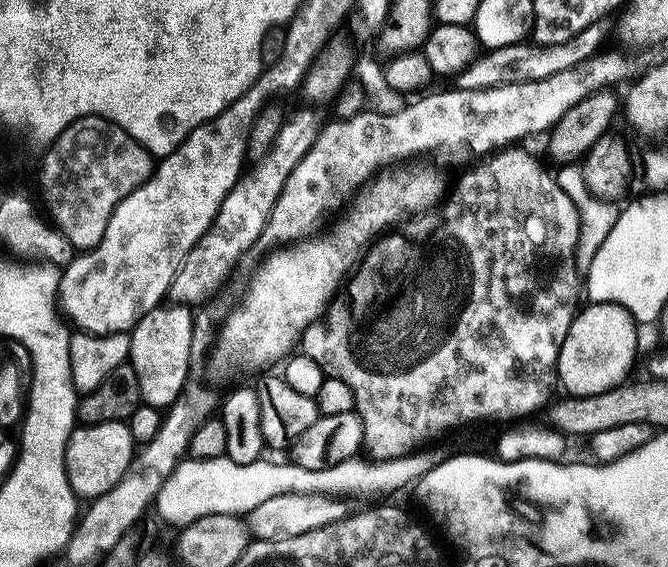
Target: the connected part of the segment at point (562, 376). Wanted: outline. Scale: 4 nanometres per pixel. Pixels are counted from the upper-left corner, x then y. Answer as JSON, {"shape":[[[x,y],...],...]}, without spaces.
{"shape":[[[589,303],[588,308],[581,307],[572,319],[570,330],[560,347],[560,353],[556,359],[556,376],[558,384],[569,396],[589,396],[590,394],[602,394],[606,390],[618,387],[629,379],[628,371],[636,360],[636,331],[638,325],[632,319],[632,315],[622,306],[617,304]]]}

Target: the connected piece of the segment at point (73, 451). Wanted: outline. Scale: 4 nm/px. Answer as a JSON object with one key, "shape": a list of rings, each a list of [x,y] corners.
{"shape":[[[122,420],[101,424],[80,424],[73,428],[64,451],[64,469],[77,497],[95,498],[106,494],[132,465],[134,441],[127,423]]]}

